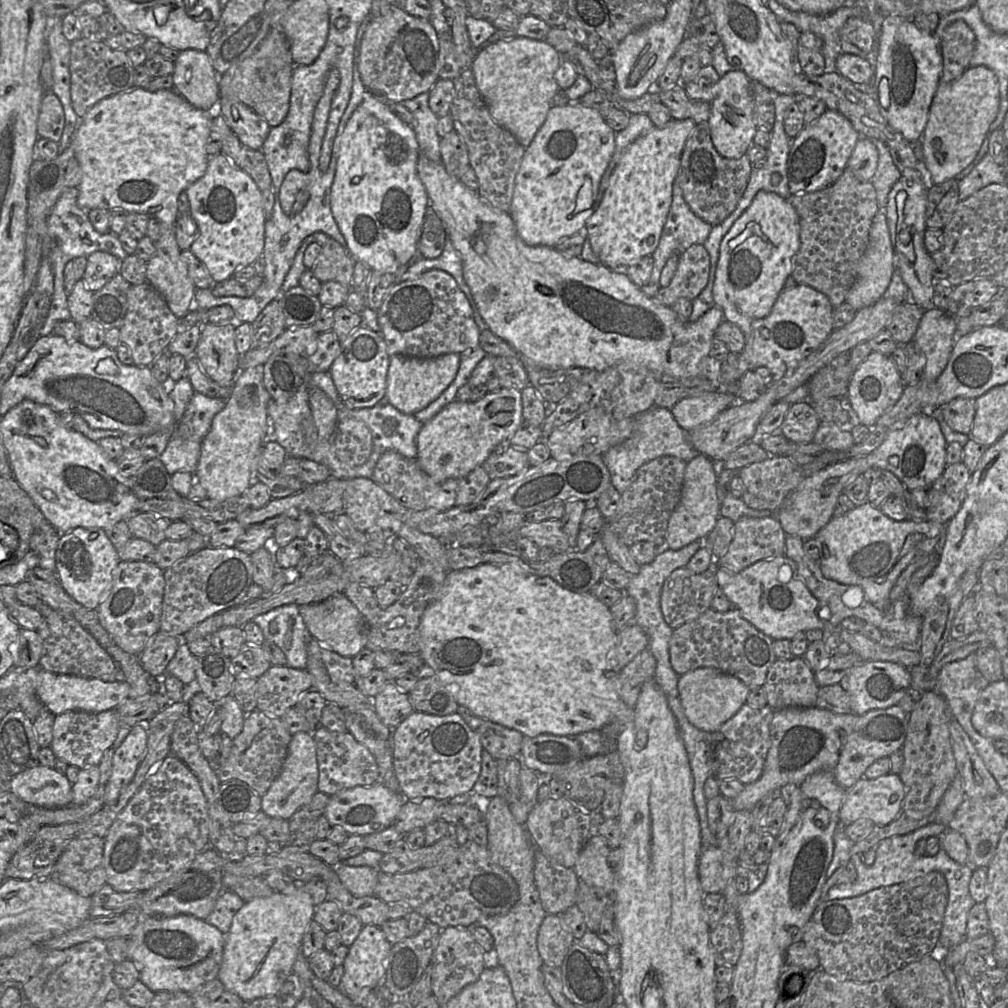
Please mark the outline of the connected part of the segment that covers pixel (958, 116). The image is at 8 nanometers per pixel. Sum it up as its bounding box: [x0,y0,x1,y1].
[921,66,1000,184]

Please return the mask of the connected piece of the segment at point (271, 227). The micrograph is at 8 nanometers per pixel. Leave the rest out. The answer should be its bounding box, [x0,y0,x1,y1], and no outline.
[194,17,370,323]

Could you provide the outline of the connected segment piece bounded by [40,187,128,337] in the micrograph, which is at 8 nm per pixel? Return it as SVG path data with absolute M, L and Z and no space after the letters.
M71 187L65 189L55 205L50 211L47 218L46 235L42 246L42 258L46 257L53 269L54 276L54 292L45 323L40 331L40 336L48 336L53 334L53 328L58 321L72 320L71 313L67 305L67 295L64 290L64 276L63 271L67 262L79 257L89 256L96 251L108 252L121 261L123 261L128 254L123 249L118 236L108 232L99 233L92 225L87 215L88 210L82 209L77 204L79 195L78 187Z

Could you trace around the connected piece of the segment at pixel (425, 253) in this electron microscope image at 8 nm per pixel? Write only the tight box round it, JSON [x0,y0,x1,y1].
[418,205,447,259]

